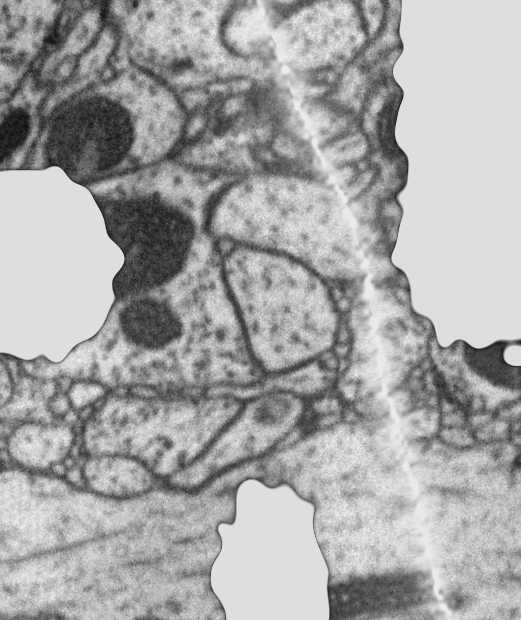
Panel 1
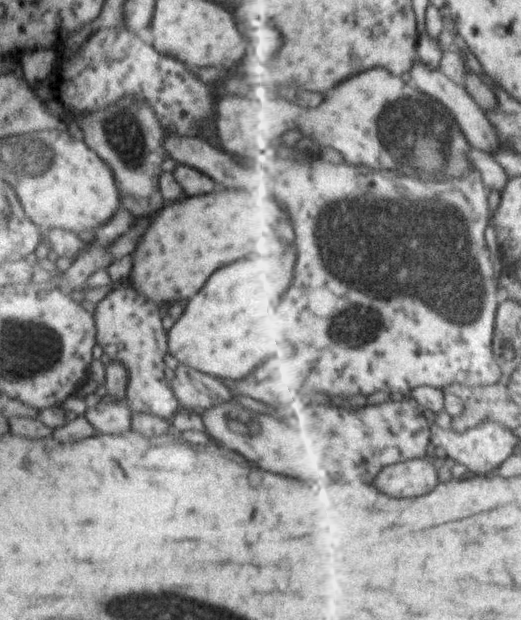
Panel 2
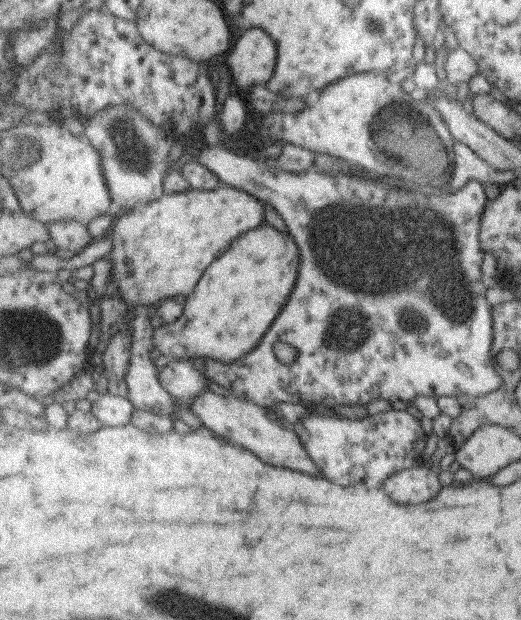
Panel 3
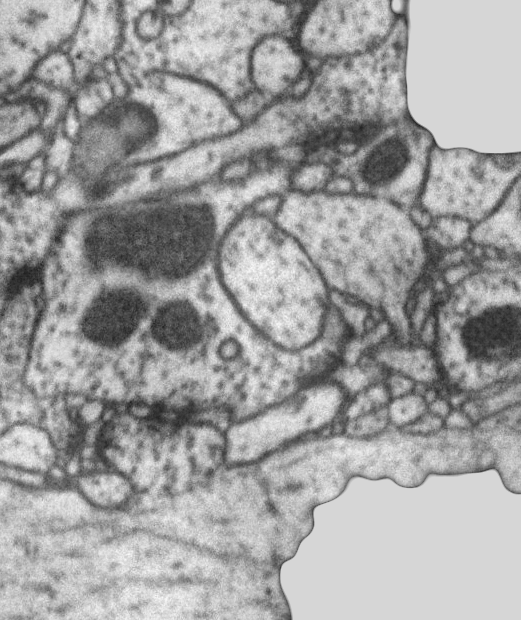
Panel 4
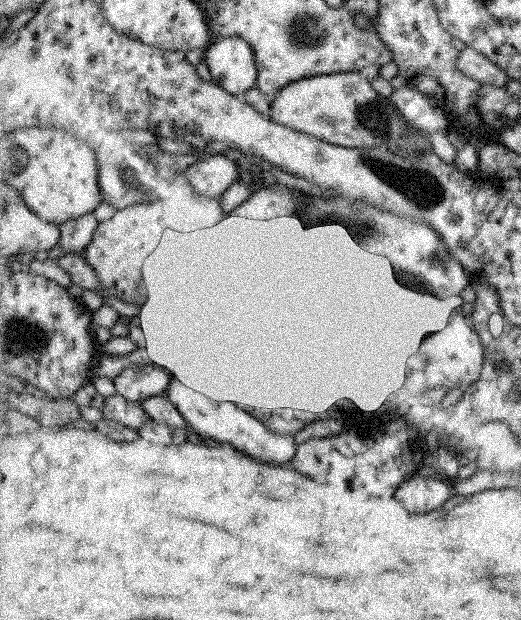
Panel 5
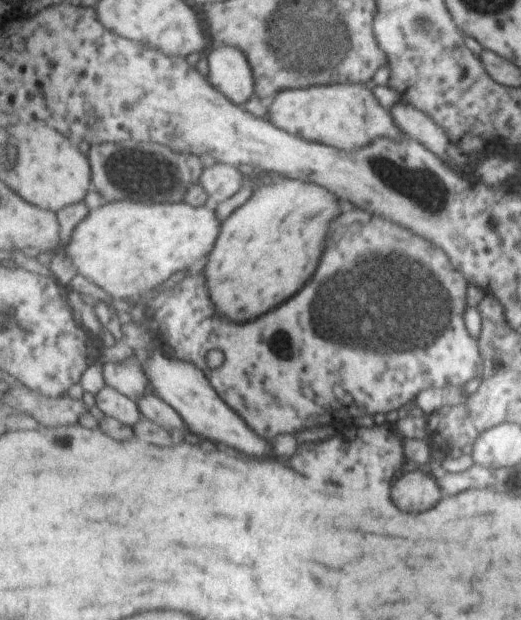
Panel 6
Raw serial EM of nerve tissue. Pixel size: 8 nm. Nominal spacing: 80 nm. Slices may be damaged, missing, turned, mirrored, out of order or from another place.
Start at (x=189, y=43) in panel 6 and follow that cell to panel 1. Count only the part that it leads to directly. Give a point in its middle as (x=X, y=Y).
(x=325, y=34)

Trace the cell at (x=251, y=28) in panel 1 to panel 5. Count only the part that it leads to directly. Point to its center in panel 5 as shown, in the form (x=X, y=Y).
(x=232, y=62)

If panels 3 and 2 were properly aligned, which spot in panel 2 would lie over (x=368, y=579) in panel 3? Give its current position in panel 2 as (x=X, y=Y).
(x=366, y=573)

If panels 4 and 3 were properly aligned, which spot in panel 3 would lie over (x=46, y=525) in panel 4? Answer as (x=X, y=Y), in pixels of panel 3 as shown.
(x=474, y=525)

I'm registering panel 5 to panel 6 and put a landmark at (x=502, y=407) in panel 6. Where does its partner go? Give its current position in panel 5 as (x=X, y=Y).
(x=495, y=403)

